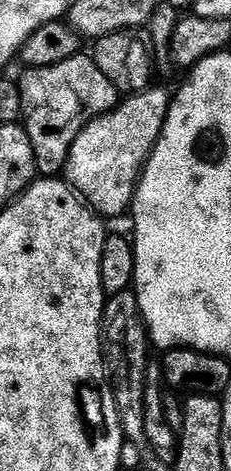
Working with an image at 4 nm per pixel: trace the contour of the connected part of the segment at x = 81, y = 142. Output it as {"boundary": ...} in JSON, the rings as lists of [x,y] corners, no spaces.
{"boundary":[[[158,85],[128,94],[111,111],[90,119],[73,141],[67,154],[65,181],[96,215],[124,214],[130,208],[143,165],[159,140],[172,98],[170,90]]]}

